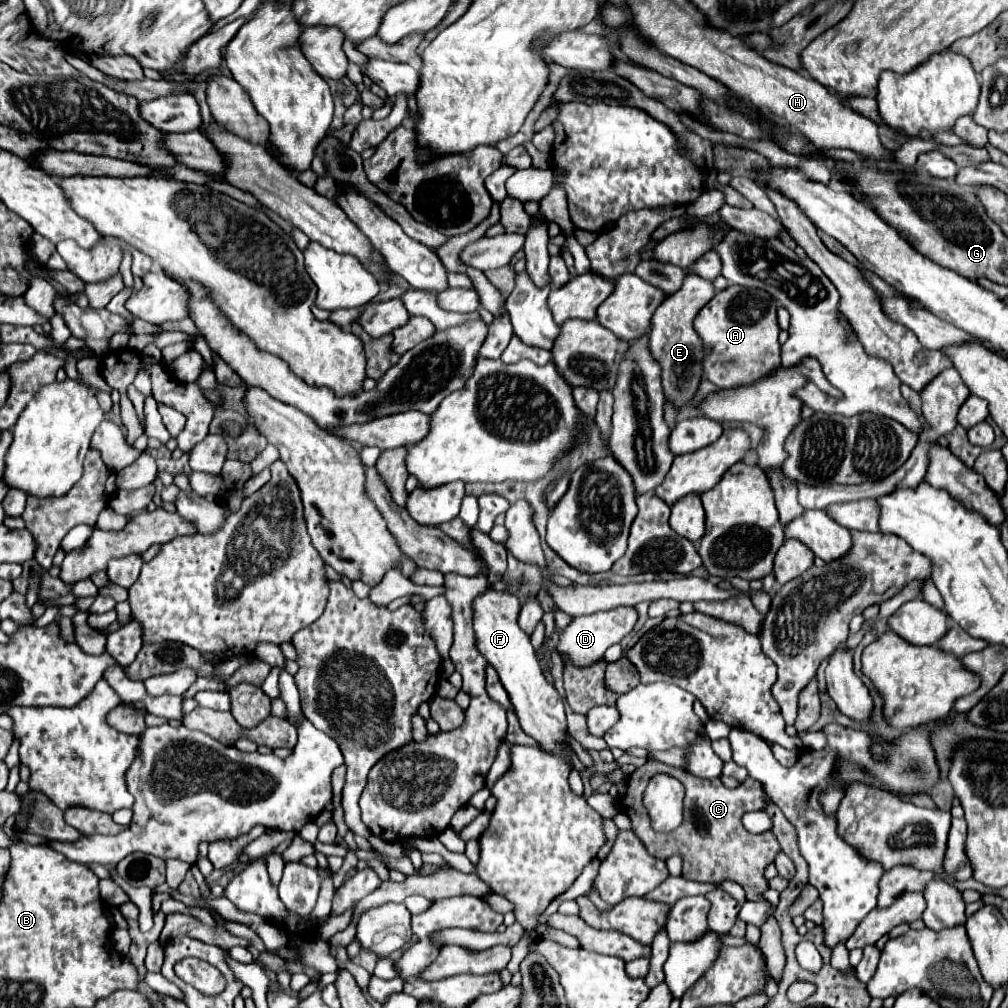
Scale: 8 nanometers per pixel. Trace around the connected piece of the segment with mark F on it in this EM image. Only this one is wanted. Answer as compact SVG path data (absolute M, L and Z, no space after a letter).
M488 587L484 593L480 593L474 599L472 609L474 609L472 627L474 627L474 637L476 637L476 649L480 651L482 657L486 657L486 661L500 675L500 681L510 695L510 701L514 705L514 711L518 715L522 729L528 735L532 735L544 751L568 757L560 749L560 743L568 741L564 703L562 703L562 697L558 695L558 691L546 681L546 677L538 665L538 659L534 655L530 637L518 625L518 613L520 613L518 597L512 593L504 593L504 591L496 591L496 589Z

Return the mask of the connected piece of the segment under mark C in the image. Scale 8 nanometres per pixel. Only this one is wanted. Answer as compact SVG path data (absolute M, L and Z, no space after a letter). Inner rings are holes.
M648 759L646 765L638 767L632 775L628 775L628 779L626 779L626 793L620 799L620 807L630 817L632 831L636 833L636 837L642 841L642 845L646 847L646 851L650 855L654 855L658 859L668 859L672 855L680 855L682 857L682 861L684 861L684 865L682 865L682 877L692 879L692 881L710 881L710 883L736 881L736 883L740 883L744 887L748 901L766 901L762 897L762 893L768 889L768 881L764 877L764 869L766 869L768 863L774 861L776 853L780 851L780 845L778 845L778 841L776 841L776 837L772 833L762 833L762 835L750 835L750 833L746 833L746 829L742 827L742 821L740 821L746 811L758 811L758 809L762 809L762 805L764 805L762 795L764 795L762 785L756 779L752 779L752 777L748 777L736 789L728 789L728 787L722 785L722 781L718 777L716 779L700 779L700 777L694 777L692 773L688 773L684 769L678 769L678 767L672 767L672 765ZM648 773L670 773L672 777L676 777L686 787L684 821L672 833L654 833L652 827L650 827L648 813L646 813L646 809L642 805L642 793L644 793L646 785L648 785Z

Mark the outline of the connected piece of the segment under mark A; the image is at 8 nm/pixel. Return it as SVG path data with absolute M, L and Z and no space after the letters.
M730 285L700 309L694 319L694 329L702 339L704 359L702 373L720 389L748 385L780 365L780 341L778 341L778 303L762 289L744 289Z

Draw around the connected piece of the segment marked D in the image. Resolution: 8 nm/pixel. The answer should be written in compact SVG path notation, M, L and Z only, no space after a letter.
M616 607L610 611L586 615L586 617L574 617L574 621L562 631L560 643L556 649L558 649L558 653L570 655L570 659L576 665L592 665L594 661L604 657L604 651L610 645L620 643L620 639L624 639L634 629L636 621L638 621L638 611L634 607Z

